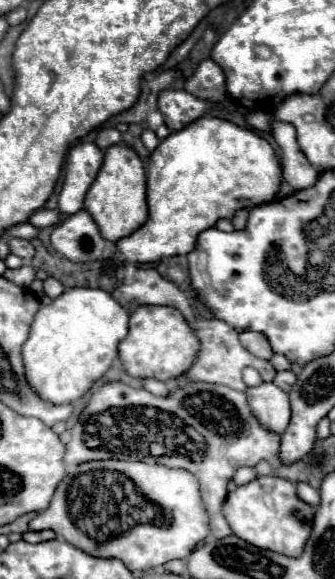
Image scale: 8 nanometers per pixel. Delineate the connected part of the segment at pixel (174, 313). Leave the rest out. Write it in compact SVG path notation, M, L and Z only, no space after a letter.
M141 305L129 317L129 333L119 343L119 359L125 371L137 379L153 377L159 381L175 379L185 373L199 351L199 339L175 307Z

